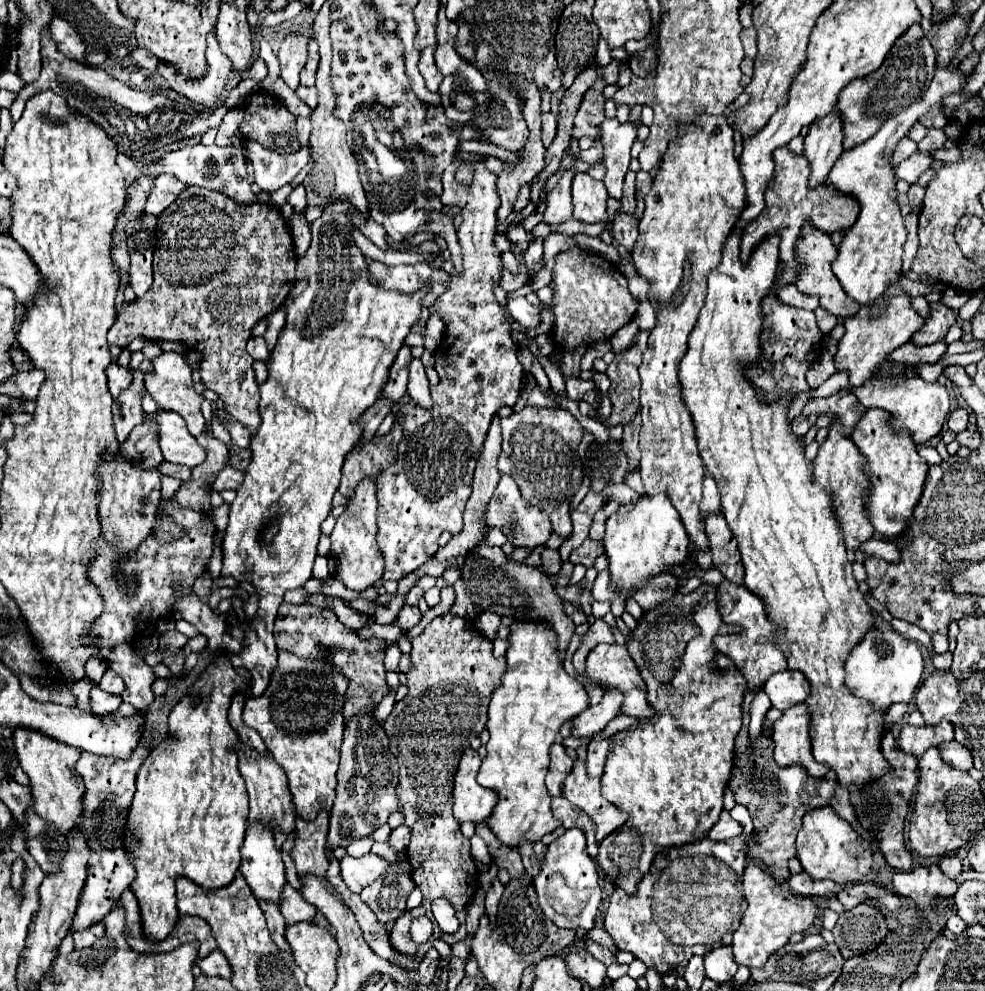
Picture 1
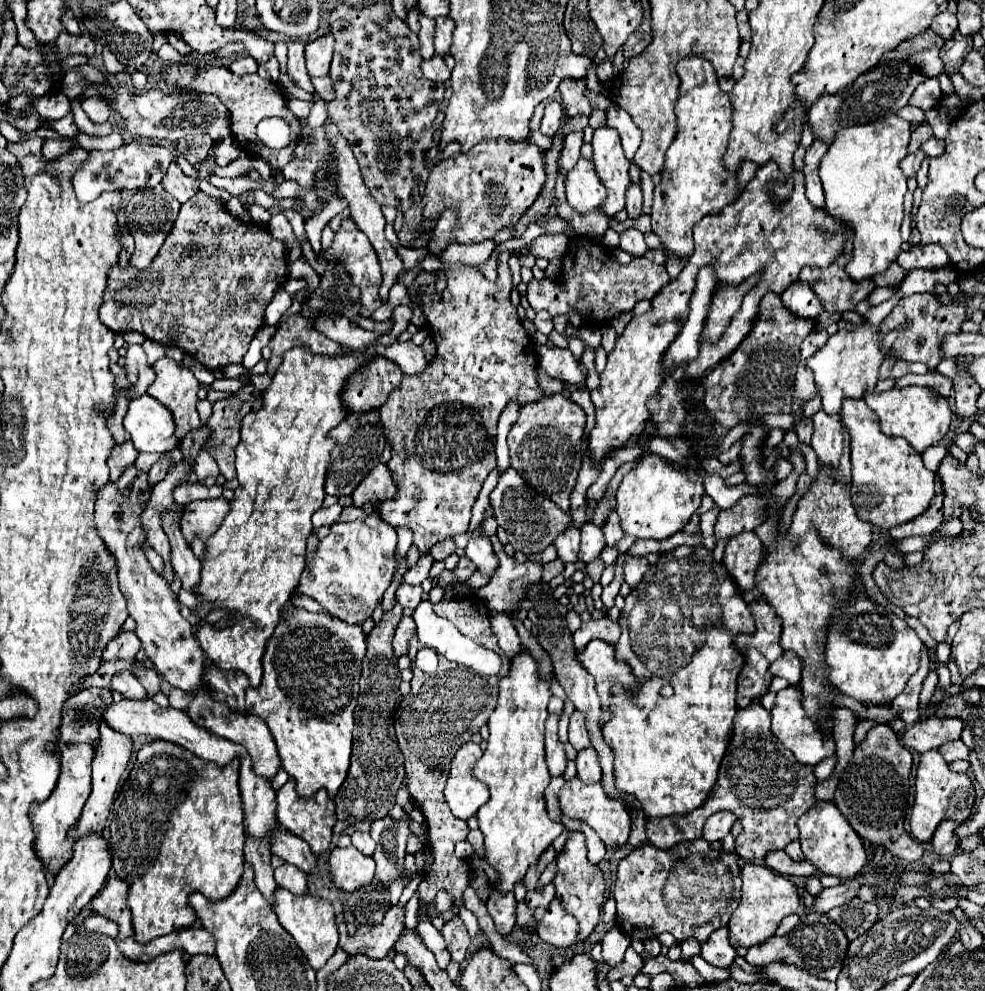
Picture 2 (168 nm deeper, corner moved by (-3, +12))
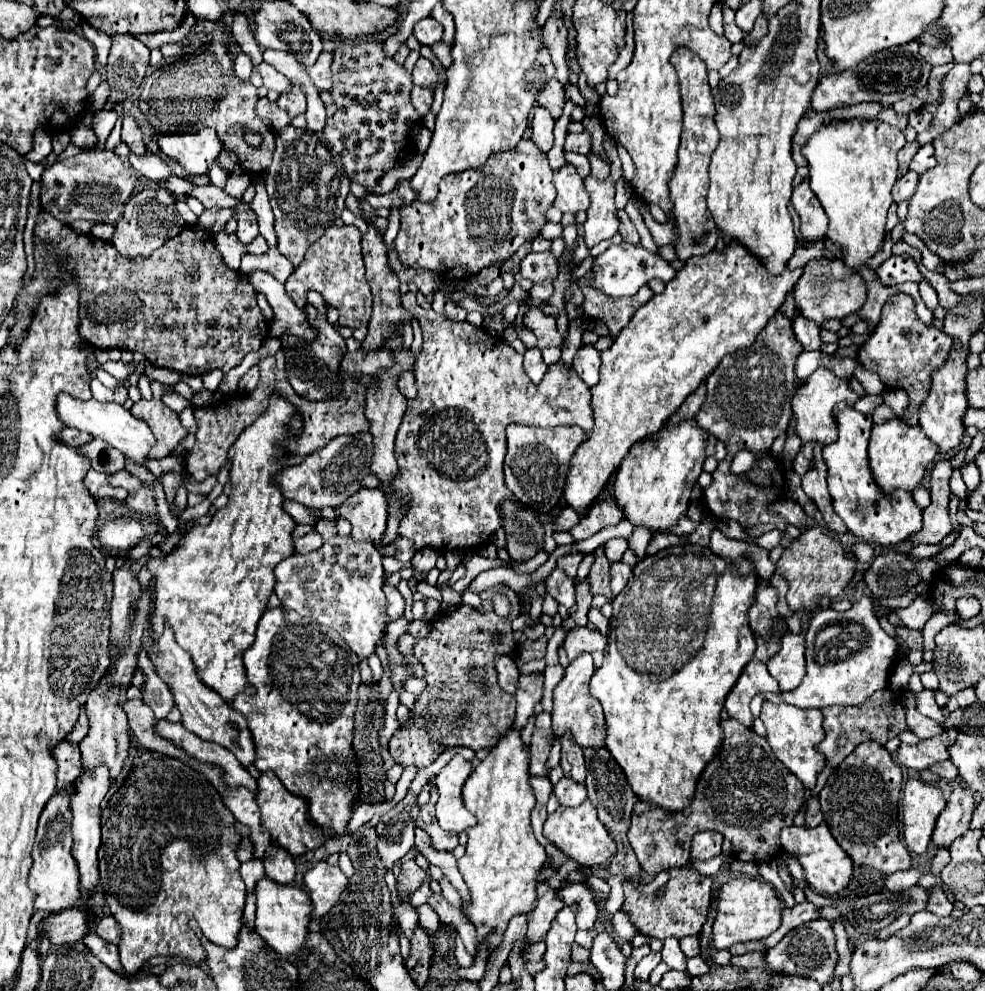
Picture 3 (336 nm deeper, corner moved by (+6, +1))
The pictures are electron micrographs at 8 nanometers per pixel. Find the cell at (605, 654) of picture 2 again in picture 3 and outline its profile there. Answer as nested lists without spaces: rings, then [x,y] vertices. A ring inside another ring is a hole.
[[[582,652],[566,670],[564,678],[554,688],[554,710],[552,710],[552,728],[556,736],[562,736],[566,730],[572,732],[574,740],[580,746],[592,746],[596,748],[596,734],[594,734],[594,720],[592,720],[592,698],[588,692],[590,678],[594,674],[594,664],[590,654]]]

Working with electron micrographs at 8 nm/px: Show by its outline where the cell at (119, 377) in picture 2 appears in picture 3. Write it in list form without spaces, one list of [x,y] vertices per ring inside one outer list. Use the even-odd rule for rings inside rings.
[[[92,380],[92,396],[96,398],[96,400],[100,400],[100,402],[106,402],[106,400],[112,400],[112,396],[114,396],[114,390],[112,388],[106,388],[100,380]]]

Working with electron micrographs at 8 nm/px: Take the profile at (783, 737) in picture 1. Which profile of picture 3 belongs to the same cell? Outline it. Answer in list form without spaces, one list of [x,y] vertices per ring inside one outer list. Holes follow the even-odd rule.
[[[770,700],[762,702],[762,712],[760,718],[768,730],[766,740],[772,746],[772,752],[782,764],[798,776],[798,780],[806,786],[812,788],[818,778],[818,770],[822,770],[822,764],[826,764],[822,754],[818,754],[818,742],[824,738],[824,728],[822,728],[822,712],[820,710],[798,710],[796,706],[790,704],[772,704]]]

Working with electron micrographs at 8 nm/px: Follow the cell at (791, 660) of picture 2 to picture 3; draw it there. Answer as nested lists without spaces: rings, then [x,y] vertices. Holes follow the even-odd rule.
[[[786,632],[782,636],[782,648],[768,660],[768,672],[778,680],[782,692],[794,690],[802,682],[806,672],[802,634]]]

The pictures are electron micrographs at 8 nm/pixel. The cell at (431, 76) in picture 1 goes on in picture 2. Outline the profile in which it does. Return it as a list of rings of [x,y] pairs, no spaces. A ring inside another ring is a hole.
[[[439,55],[435,59],[423,61],[421,69],[423,69],[423,75],[433,83],[445,83],[451,77],[451,71],[447,69],[443,57],[439,57]]]

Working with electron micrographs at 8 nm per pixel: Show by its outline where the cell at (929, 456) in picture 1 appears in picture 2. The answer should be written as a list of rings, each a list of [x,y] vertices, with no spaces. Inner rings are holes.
[[[933,445],[933,447],[929,447],[929,449],[923,453],[923,463],[925,463],[927,469],[937,471],[945,455],[947,455],[947,447],[943,447],[943,445]]]

